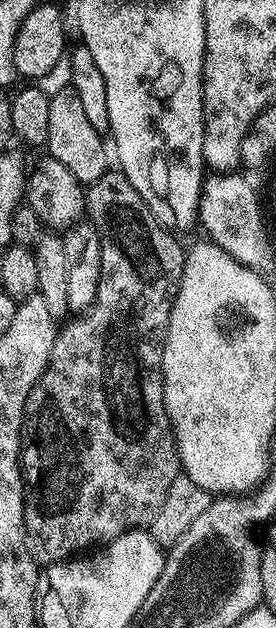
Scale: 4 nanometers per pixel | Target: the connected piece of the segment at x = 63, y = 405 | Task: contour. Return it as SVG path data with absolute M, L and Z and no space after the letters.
M107 170L93 184L85 188L85 211L101 239L101 277L97 291L97 303L77 320L70 319L69 325L58 331L49 366L37 380L31 390L29 401L25 404L25 423L23 425L23 447L21 449L21 470L25 489L25 530L29 541L29 553L38 565L48 566L67 561L84 553L112 543L125 532L133 529L144 529L159 514L163 506L163 498L167 498L167 490L171 490L171 482L181 472L181 460L177 457L177 442L169 426L169 415L165 409L163 394L163 378L161 377L161 350L165 343L165 327L169 324L169 306L175 291L175 285L181 279L181 267L185 265L186 249L176 240L174 233L155 219L147 202L131 186L129 179L119 170Z

